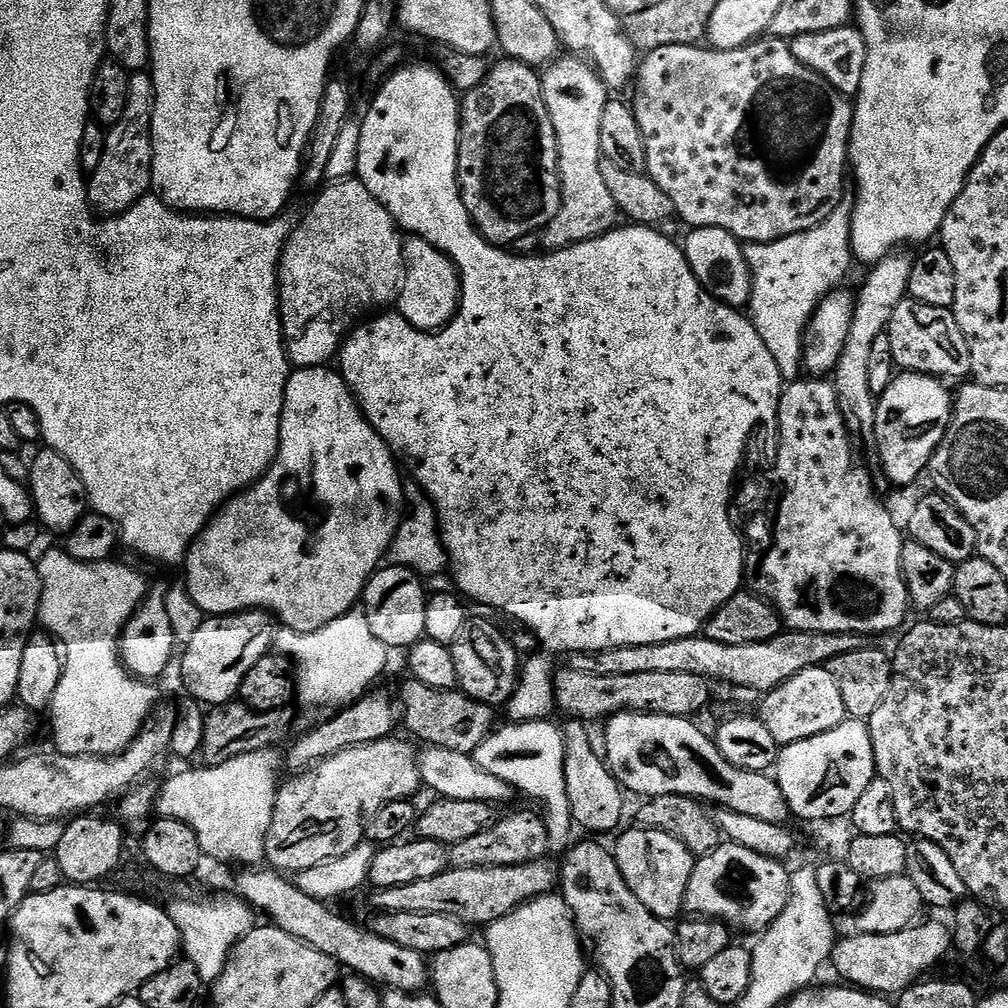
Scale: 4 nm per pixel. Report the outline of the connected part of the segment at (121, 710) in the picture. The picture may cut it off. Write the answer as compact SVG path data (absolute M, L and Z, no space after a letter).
M63 547L52 548L44 557L39 557L38 567L40 577L42 578L42 598L40 599L40 618L39 623L44 624L49 633L62 645L62 659L64 662L64 673L58 682L58 690L52 699L52 707L50 715L52 715L52 740L56 743L55 751L62 756L99 756L107 758L110 756L119 756L125 748L130 747L139 736L140 731L144 729L144 725L148 723L153 715L152 707L156 704L156 692L151 683L142 679L137 679L124 667L120 654L120 639L124 627L127 626L128 620L135 614L137 608L143 603L146 595L146 583L132 568L127 568L124 564L116 564L117 562L105 562L102 564L83 564L78 562Z

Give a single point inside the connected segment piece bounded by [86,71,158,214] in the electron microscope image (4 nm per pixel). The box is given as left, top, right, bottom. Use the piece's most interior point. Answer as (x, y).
(124, 176)

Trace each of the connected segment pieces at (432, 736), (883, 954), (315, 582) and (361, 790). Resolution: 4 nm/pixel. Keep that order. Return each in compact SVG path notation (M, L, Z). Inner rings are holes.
M415 678L409 681L400 690L398 708L402 713L402 728L409 732L407 735L413 741L421 740L421 745L454 750L458 754L472 754L492 735L493 709L489 705L479 704L459 690L432 689Z
M917 922L911 928L894 934L862 934L844 936L833 946L830 968L841 976L845 985L857 990L879 994L885 998L905 992L911 984L927 977L928 972L953 947L954 940L949 929L940 924Z
M321 366L318 368L297 368L291 373L286 382L286 394L284 395L284 409L282 410L282 418L280 419L280 448L276 451L276 458L273 460L268 471L252 485L251 488L240 493L239 496L232 497L215 516L208 522L207 528L200 533L192 542L192 547L189 548L187 556L184 557L182 565L182 571L184 571L184 580L188 583L188 596L197 604L198 607L204 611L204 614L208 616L229 616L235 612L250 612L253 610L259 610L271 614L283 627L294 630L295 632L314 632L319 628L322 628L334 622L338 618L342 618L346 613L353 611L361 603L364 588L368 585L368 580L378 571L378 569L385 563L388 555L388 548L392 544L394 534L398 530L400 525L400 517L402 515L402 509L405 507L404 502L404 485L405 481L400 480L401 469L398 467L398 461L393 456L391 450L388 448L388 443L374 430L374 426L364 416L364 413L360 411L360 405L355 396L352 394L352 389L349 388L348 383L344 380L344 377L340 375L339 371L332 366Z
M389 738L387 740L379 740L373 744L363 744L357 748L347 748L342 750L338 754L334 754L330 758L326 758L322 763L316 765L315 768L293 775L292 780L288 780L279 785L276 794L276 805L272 811L272 817L270 818L270 826L268 827L268 833L266 834L266 842L264 843L264 858L265 861L275 871L281 874L295 874L298 872L305 872L310 870L314 866L319 864L328 864L332 860L342 858L346 854L350 854L359 844L365 843L364 839L364 827L368 824L368 820L374 814L378 814L378 810L382 810L382 806L386 806L390 802L395 800L412 800L415 797L416 791L421 791L422 781L420 779L420 762L418 759L417 749L412 749L413 745L409 743L407 739L396 740L397 738Z

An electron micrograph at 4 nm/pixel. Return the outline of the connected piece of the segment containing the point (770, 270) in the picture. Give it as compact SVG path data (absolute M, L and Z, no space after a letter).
M851 199L841 200L840 205L830 214L830 218L814 226L814 230L790 234L769 244L744 244L744 257L752 271L752 296L748 299L750 319L754 330L758 330L758 338L766 342L766 350L770 350L774 362L778 362L779 374L783 381L799 379L804 359L804 334L808 330L808 323L821 302L837 291L843 285L840 283L852 272L852 205Z

